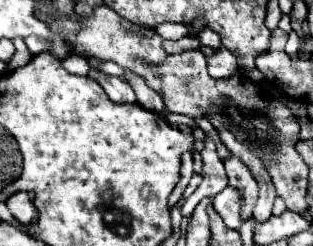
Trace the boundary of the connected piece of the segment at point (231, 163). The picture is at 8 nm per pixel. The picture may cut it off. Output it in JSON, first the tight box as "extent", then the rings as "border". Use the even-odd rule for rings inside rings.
{"extent":[224,157,258,219],"border":[[[230,157],[224,161],[226,173],[228,173],[228,181],[232,187],[236,187],[242,193],[242,219],[250,219],[252,217],[252,209],[256,205],[256,197],[258,197],[258,185],[256,179],[252,177],[252,173],[246,169],[246,165],[238,159],[238,157]]]}

